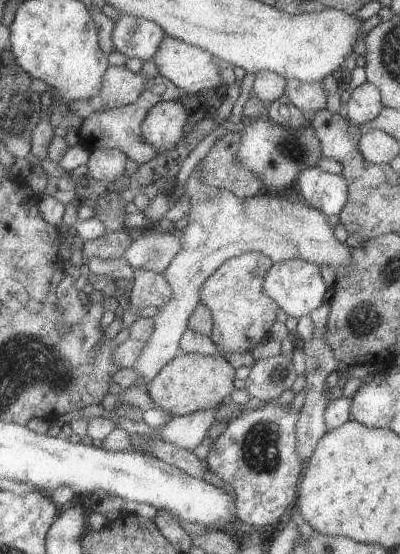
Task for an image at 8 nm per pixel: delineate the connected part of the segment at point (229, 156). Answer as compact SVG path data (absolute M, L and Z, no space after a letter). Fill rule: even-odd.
M238 128L223 135L197 163L200 181L208 187L226 190L239 198L249 198L262 190L262 184L236 161Z

